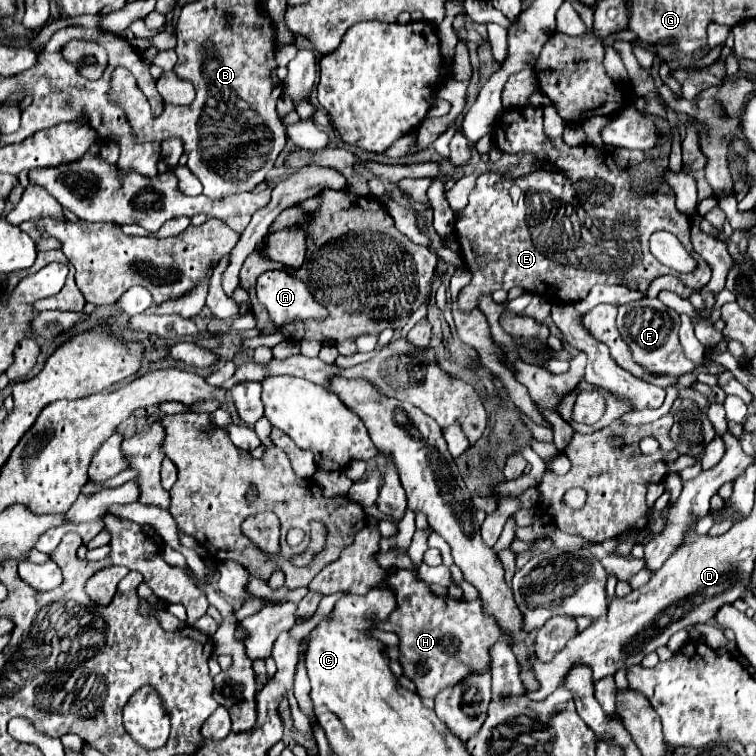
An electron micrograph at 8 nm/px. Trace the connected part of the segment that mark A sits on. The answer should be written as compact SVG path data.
M265 271L265 273L261 273L257 277L255 291L257 291L259 303L267 309L269 319L275 323L277 329L283 327L283 325L287 325L287 323L291 323L291 321L295 321L295 319L299 319L299 321L307 321L307 319L323 321L323 319L329 317L327 307L321 305L321 303L317 303L311 297L311 293L305 287L305 283L299 277L295 277L295 275L287 273L287 271Z

